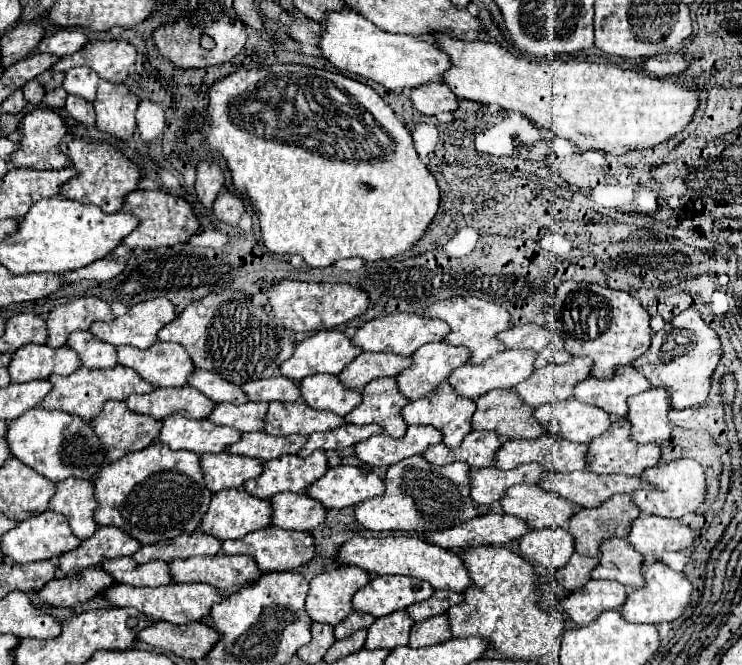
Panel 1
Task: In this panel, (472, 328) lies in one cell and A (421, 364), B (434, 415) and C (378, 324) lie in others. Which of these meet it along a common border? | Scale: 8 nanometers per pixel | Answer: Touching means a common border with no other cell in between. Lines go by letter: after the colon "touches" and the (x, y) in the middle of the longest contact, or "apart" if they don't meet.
A: touches (461, 346)
B: apart
C: touches (441, 320)

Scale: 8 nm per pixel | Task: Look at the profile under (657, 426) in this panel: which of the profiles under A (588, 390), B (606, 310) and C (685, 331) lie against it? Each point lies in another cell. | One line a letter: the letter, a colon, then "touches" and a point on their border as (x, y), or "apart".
A: touches (633, 395)
B: apart
C: touches (667, 392)

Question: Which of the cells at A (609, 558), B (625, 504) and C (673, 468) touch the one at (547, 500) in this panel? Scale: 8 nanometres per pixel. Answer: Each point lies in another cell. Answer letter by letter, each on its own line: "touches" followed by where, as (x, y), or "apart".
A: apart
B: touches (571, 517)
C: apart

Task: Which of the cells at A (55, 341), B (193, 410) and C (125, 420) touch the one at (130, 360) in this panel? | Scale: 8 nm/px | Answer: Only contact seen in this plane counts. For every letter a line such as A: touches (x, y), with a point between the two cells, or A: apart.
A: apart
B: touches (170, 387)
C: apart

